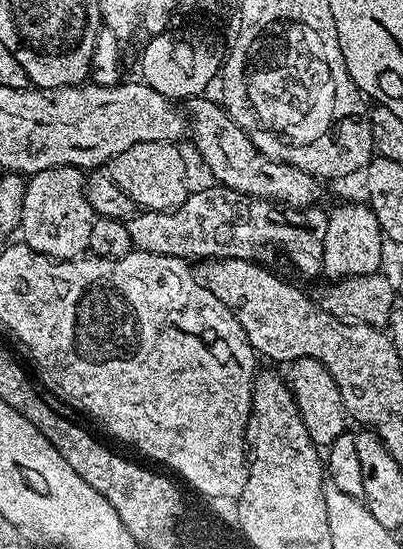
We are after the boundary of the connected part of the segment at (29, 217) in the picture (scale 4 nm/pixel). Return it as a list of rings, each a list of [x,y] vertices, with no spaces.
[[[70,165],[42,170],[27,180],[18,226],[27,247],[51,259],[77,259],[87,252],[96,216],[88,201],[86,181],[85,172]]]

